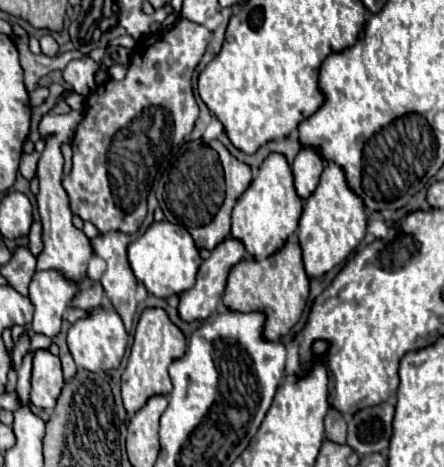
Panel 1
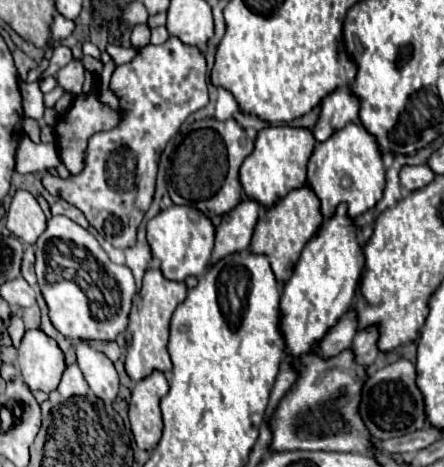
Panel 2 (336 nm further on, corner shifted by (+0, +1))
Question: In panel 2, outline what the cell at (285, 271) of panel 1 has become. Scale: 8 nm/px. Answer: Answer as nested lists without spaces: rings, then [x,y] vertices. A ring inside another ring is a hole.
[[[303,186],[303,188],[291,190],[285,198],[281,198],[277,202],[277,206],[261,210],[249,250],[253,254],[265,254],[271,262],[275,278],[279,282],[285,282],[291,278],[293,268],[295,268],[305,244],[317,236],[321,226],[323,226],[323,216],[319,212],[319,198],[313,194],[313,190],[309,186]]]

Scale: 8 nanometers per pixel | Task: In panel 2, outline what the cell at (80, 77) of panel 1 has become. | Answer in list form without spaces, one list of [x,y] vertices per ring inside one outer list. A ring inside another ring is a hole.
[[[71,60],[67,66],[63,66],[57,74],[55,74],[59,86],[63,86],[65,92],[71,94],[79,94],[81,86],[85,82],[85,68],[79,60]]]

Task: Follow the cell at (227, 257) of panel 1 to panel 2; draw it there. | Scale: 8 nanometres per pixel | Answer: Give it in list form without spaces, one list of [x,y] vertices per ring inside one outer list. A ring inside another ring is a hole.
[[[243,200],[237,208],[233,208],[229,214],[221,218],[221,224],[215,234],[211,264],[219,262],[227,254],[247,250],[253,228],[257,224],[257,214],[259,214],[259,204],[253,200]]]

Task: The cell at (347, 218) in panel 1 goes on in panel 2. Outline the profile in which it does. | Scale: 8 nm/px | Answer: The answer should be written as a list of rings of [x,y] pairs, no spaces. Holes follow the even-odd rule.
[[[349,122],[343,130],[335,132],[329,140],[317,144],[309,168],[307,168],[307,184],[321,200],[321,214],[323,218],[331,218],[339,204],[347,204],[347,216],[353,220],[361,214],[365,214],[369,208],[373,208],[383,194],[385,188],[385,172],[383,172],[383,160],[377,146],[377,140],[355,122]],[[349,176],[351,186],[343,188],[341,178]]]

